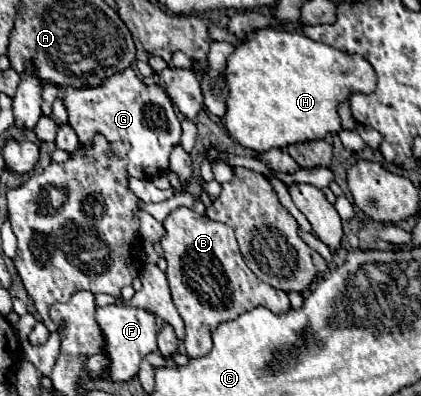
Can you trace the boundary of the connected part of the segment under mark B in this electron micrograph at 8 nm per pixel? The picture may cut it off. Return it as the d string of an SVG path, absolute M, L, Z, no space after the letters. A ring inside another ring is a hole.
M176 208L164 220L164 258L168 262L166 276L182 278L182 320L186 326L186 352L190 358L206 356L210 348L212 332L222 324L236 320L240 314L264 306L286 314L290 300L284 292L268 286L246 266L234 238L234 230L222 222L214 222L208 216L200 216L190 208Z

